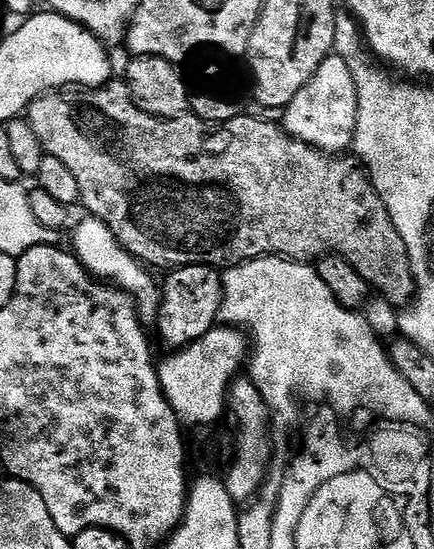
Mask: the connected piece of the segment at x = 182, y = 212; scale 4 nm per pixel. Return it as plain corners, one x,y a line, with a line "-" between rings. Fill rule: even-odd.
111,80
105,86
93,88
68,88
65,90
52,90
42,94
30,106
28,121
32,132
40,140
42,149
47,155
60,164
68,167
68,172
76,176
76,184
80,184
80,202
86,205
85,213
92,218
99,218
103,224
116,236
116,240
124,249
147,267
166,266
177,268
179,266
213,266
215,268
229,268
241,266
243,262
251,262
253,258
277,256
288,258
296,262
313,263
315,260
327,255
338,255
348,262
365,280
369,289
377,297
384,299
395,308
405,308
414,301
414,273
410,267
408,248
396,232
396,224
392,224
392,216
388,208
370,183
369,177
353,161
345,162
342,156
331,156
323,150
312,148
300,140
292,137
288,131
283,130
277,121
265,122
262,118
245,118
239,116
227,122
205,122
195,114
184,113
178,118
157,118
140,108
130,100
130,93
125,81

